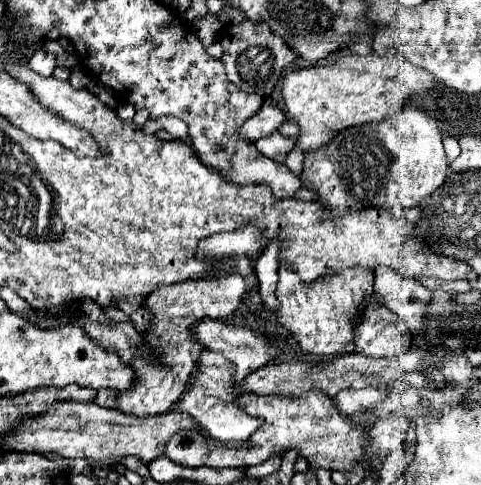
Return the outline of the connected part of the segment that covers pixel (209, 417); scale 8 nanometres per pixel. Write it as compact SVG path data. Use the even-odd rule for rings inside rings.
M203 349L201 359L197 363L197 369L195 369L185 393L173 405L173 411L189 415L215 441L221 441L221 443L225 443L225 441L245 441L245 439L249 439L249 435L253 431L257 431L261 427L261 417L249 417L245 411L241 411L239 407L233 405L237 395L229 393L231 383L233 383L231 381L231 369L229 369L229 363L225 363L225 357L221 357L221 353Z

